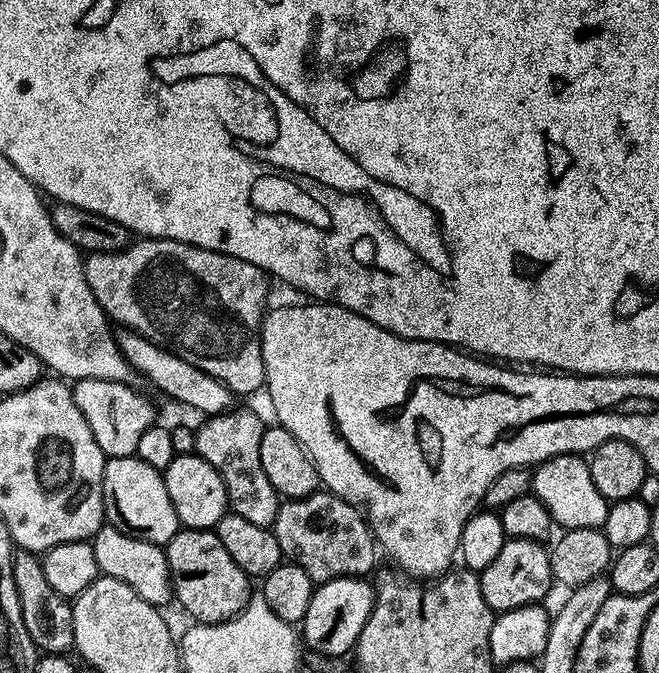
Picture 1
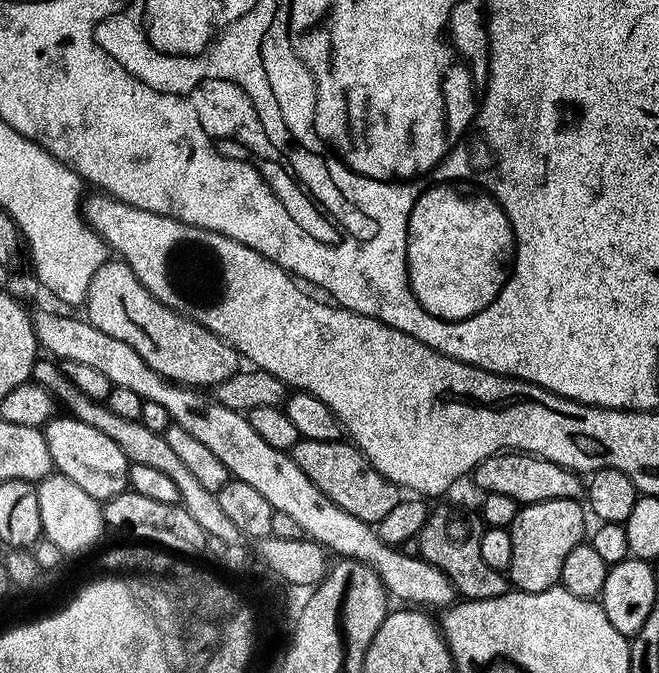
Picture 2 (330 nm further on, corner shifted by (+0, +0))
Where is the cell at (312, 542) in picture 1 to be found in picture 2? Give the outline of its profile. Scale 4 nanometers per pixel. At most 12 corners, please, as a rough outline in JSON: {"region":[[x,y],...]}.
{"region":[[301,439],[294,462],[346,514],[376,526],[402,498],[343,439]]}

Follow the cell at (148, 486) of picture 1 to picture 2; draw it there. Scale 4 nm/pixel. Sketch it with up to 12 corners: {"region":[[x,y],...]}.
{"region":[[71,414],[42,428],[55,471],[101,502],[129,487],[118,445]]}

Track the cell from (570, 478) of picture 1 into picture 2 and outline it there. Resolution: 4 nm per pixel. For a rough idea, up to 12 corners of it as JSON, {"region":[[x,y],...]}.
{"region":[[511,450],[486,458],[470,480],[520,506],[575,500],[581,477]]}

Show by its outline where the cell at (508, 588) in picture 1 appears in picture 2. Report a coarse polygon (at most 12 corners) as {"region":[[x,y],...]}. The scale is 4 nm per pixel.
{"region":[[579,499],[534,502],[510,527],[513,589],[559,585],[585,539]]}

